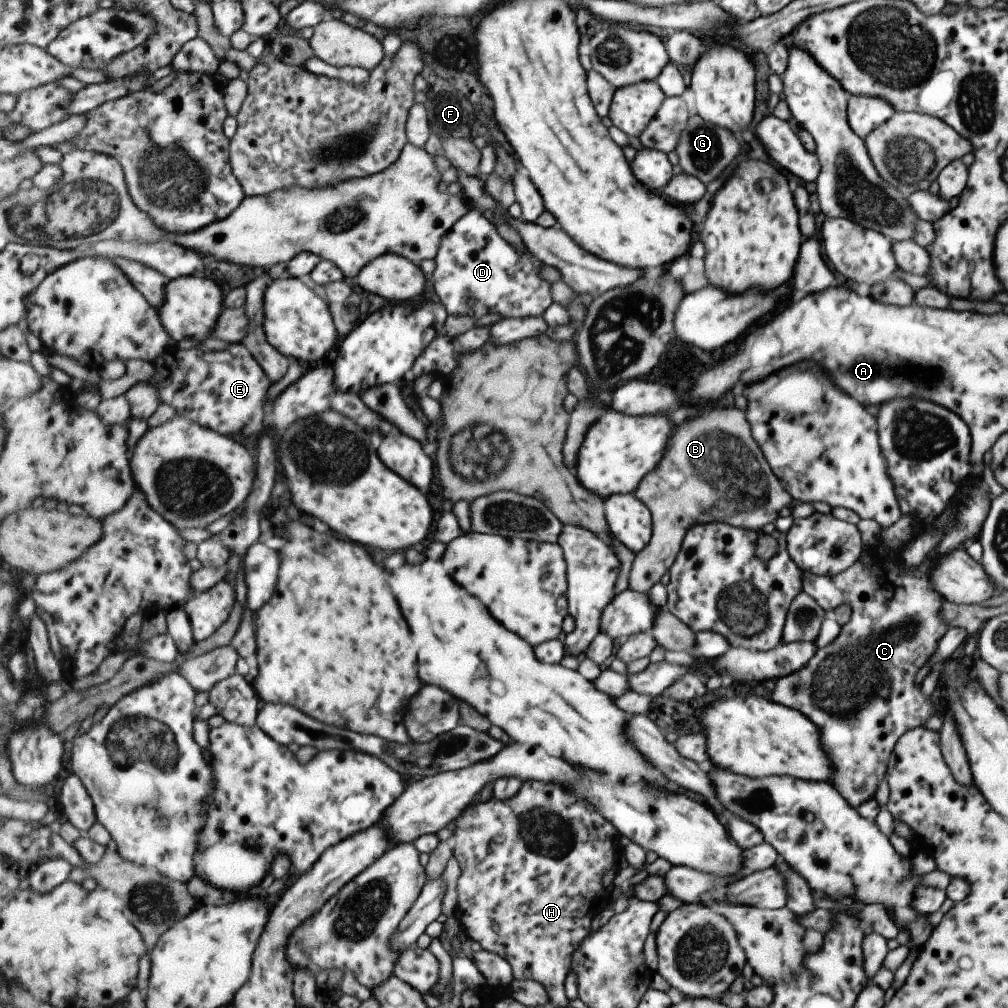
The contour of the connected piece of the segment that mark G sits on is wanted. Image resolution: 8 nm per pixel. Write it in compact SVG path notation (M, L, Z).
M696 114L689 117L675 152L683 171L698 176L705 184L709 184L739 156L741 145L738 136L728 128L720 127L718 124L705 120L701 115Z

